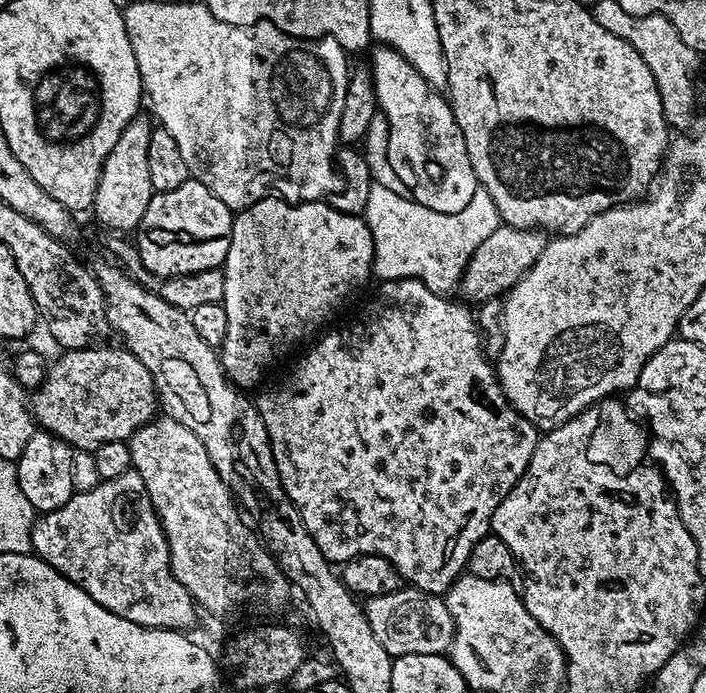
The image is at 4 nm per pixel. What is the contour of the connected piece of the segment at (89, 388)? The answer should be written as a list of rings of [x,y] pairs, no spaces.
[[[93,346],[90,348],[69,348],[61,351],[60,357],[56,361],[51,361],[50,367],[44,376],[39,388],[35,389],[30,396],[30,407],[32,409],[32,419],[43,431],[49,432],[52,436],[56,436],[62,442],[69,444],[74,450],[81,452],[93,453],[98,446],[102,446],[106,442],[118,442],[119,440],[129,441],[132,439],[139,428],[149,424],[158,412],[158,397],[156,395],[156,387],[154,386],[154,378],[150,374],[150,370],[146,370],[146,366],[142,366],[142,362],[138,362],[138,358],[134,358],[134,354],[129,352],[123,346],[117,348],[104,348],[108,346]]]

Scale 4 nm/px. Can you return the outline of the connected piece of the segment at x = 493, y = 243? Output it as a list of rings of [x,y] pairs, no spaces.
[[[501,223],[494,234],[490,234],[490,238],[485,238],[482,246],[474,250],[460,278],[458,292],[465,296],[465,301],[473,300],[476,306],[483,300],[503,297],[532,269],[534,262],[538,262],[538,254],[542,254],[545,243],[545,233],[535,228],[511,228],[509,224]]]

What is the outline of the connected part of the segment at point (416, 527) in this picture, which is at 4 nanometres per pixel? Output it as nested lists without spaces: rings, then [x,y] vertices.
[[[385,280],[379,286],[381,288],[373,294],[368,308],[362,309],[349,324],[329,327],[315,341],[317,344],[297,362],[288,380],[262,393],[255,405],[266,426],[282,486],[290,502],[294,502],[298,514],[302,514],[302,522],[306,522],[310,538],[318,542],[318,550],[322,550],[326,559],[347,562],[355,556],[381,556],[396,567],[401,581],[423,592],[443,594],[467,569],[474,542],[489,535],[494,510],[498,510],[502,498],[506,498],[506,494],[510,494],[512,487],[522,478],[536,449],[538,429],[518,414],[506,398],[500,379],[496,377],[493,361],[482,351],[476,317],[463,308],[463,303],[455,304],[448,300],[452,298],[430,290],[421,280]]]

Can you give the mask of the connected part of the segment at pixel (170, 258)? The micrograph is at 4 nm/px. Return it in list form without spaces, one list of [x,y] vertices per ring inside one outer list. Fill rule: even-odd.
[[[188,179],[178,190],[153,194],[142,222],[136,227],[135,251],[140,261],[158,278],[194,274],[198,270],[218,268],[223,265],[232,241],[233,209],[214,198],[202,182]]]

